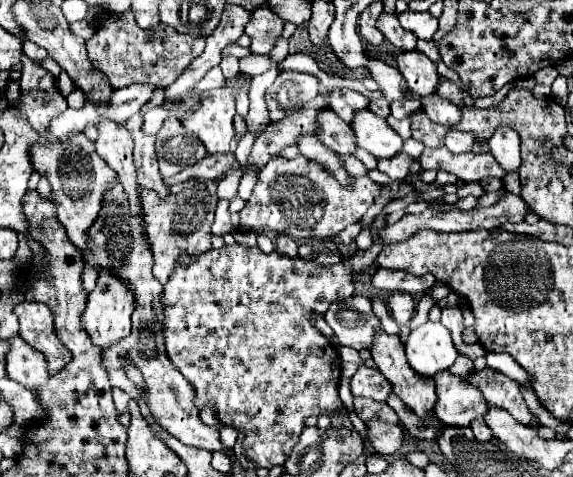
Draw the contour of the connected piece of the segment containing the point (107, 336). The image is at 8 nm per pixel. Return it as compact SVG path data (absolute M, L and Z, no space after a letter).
M100 267L96 289L88 295L86 311L82 313L84 329L88 331L92 341L100 347L108 347L108 345L120 341L120 337L126 337L128 329L130 329L132 311L134 311L134 291L122 279L118 279L118 275L112 269Z

